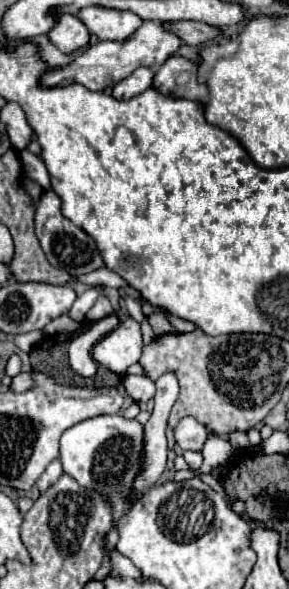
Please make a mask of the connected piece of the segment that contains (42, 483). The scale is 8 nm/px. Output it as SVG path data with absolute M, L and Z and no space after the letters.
M54 459L48 467L46 467L46 471L42 473L42 477L38 479L38 489L40 489L40 493L46 493L46 489L50 487L50 485L54 485L58 479L60 479L60 475L62 475L62 463L58 461L58 459Z

